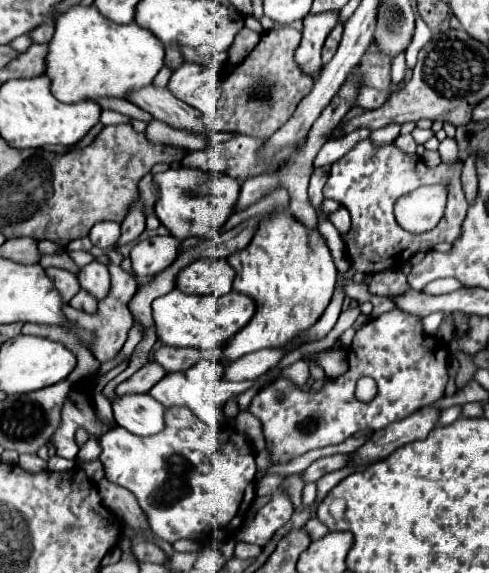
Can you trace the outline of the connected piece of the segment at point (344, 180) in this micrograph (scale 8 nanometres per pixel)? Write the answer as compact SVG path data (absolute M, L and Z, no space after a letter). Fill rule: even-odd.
M371 138L361 140L353 150L343 158L331 164L327 184L323 188L325 198L333 198L351 212L351 232L345 236L345 248L351 258L351 270L345 278L351 278L355 272L375 274L387 268L399 268L417 252L429 252L439 242L455 242L461 236L461 224L469 204L465 204L465 194L461 190L461 168L463 160L441 162L435 168L425 166L417 154L407 154L395 144L375 146ZM443 184L447 188L447 208L439 224L423 234L411 234L403 230L393 214L397 198L409 194L421 186Z

